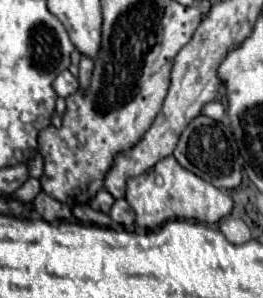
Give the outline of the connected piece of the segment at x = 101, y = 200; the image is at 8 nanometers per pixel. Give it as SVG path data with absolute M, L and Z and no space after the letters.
M100 190L100 192L94 196L94 200L90 202L90 206L92 206L94 210L98 210L98 212L110 212L112 204L114 204L114 198L112 198L106 190Z

